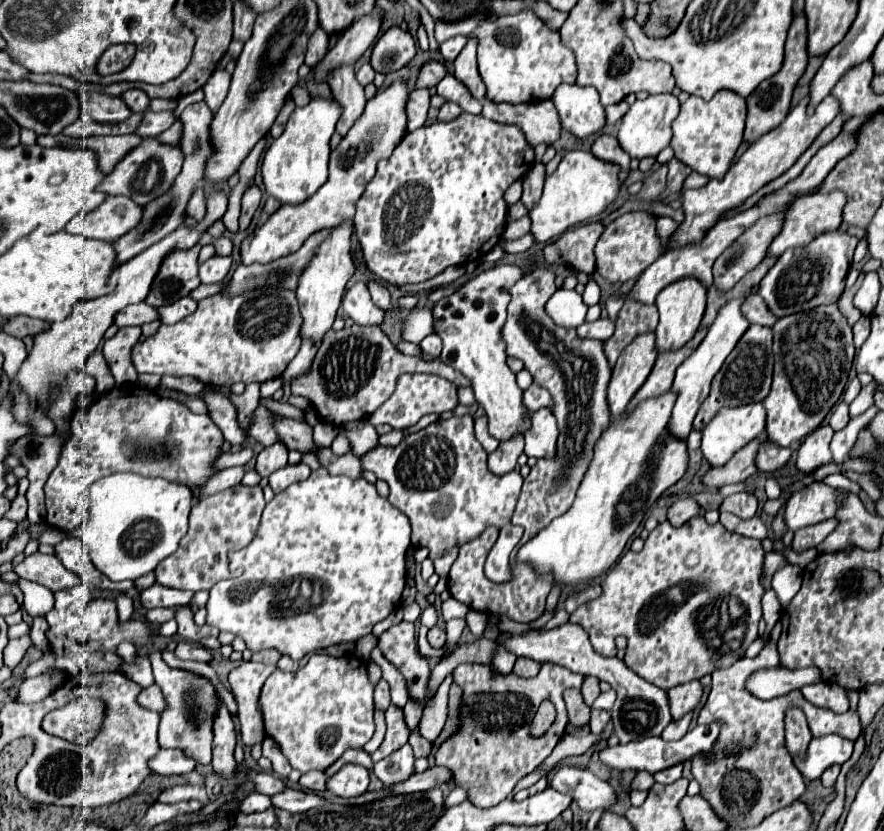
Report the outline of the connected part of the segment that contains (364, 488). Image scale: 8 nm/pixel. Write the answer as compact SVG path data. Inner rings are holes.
M319 467L307 481L293 483L277 493L263 511L255 539L245 549L229 555L229 569L241 571L241 575L213 585L207 603L207 625L241 637L251 651L277 649L293 661L301 661L307 653L329 645L355 643L369 635L375 623L383 621L401 605L401 593L407 579L405 553L411 545L409 537L409 519L387 499L379 497L375 485L365 479L331 475L325 467ZM295 579L309 579L313 593L309 599L293 599L291 605L283 605L277 597L277 587L285 587Z

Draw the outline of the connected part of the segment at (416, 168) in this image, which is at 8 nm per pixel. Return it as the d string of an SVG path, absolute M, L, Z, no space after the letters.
M461 113L457 119L449 121L449 123L433 123L431 127L419 127L417 131L407 133L401 143L395 147L393 155L389 159L381 159L377 165L377 173L375 177L367 183L363 195L359 197L357 205L355 205L355 237L361 243L363 249L363 257L365 257L365 267L379 277L379 281L391 283L391 285L407 285L407 283L421 283L427 279L433 279L435 275L439 275L441 271L445 271L451 265L461 265L467 261L475 261L479 257L485 257L503 237L505 231L505 223L507 223L507 203L503 199L505 191L509 189L511 183L515 183L517 179L521 179L535 161L535 153L533 149L527 145L525 135L521 133L519 127L515 125L499 125L495 121L485 119L483 115L471 115L471 113Z

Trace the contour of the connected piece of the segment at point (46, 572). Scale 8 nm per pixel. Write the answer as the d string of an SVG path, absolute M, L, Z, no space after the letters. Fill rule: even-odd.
M33 553L33 555L25 557L19 565L15 565L13 571L21 579L47 587L51 593L57 593L61 589L75 587L81 583L81 579L75 573L67 571L57 557L43 555L43 553Z

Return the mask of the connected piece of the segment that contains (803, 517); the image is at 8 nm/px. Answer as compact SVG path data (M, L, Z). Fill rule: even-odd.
M813 483L805 491L793 493L785 505L785 525L791 531L815 525L817 521L827 521L835 517L837 503L833 501L833 489L823 483Z

